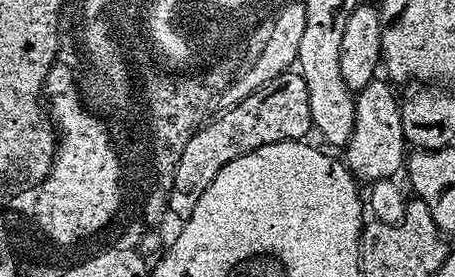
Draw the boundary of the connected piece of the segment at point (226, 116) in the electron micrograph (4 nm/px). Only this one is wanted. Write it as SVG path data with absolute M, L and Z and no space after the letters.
M287 70L275 76L265 86L237 102L237 106L224 108L218 114L219 117L208 119L196 130L181 153L180 161L173 171L173 180L165 192L172 217L191 216L193 206L197 206L201 194L205 194L209 182L213 182L220 170L233 162L233 158L256 152L261 146L273 146L286 140L303 140L313 132L307 83L295 70Z

